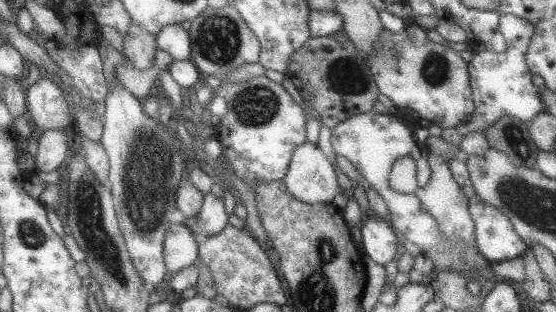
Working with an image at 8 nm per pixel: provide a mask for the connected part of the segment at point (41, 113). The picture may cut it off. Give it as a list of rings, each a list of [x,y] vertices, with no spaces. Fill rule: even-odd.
[[[42,77],[25,89],[27,115],[37,133],[64,128],[71,121],[62,88],[53,77]]]

